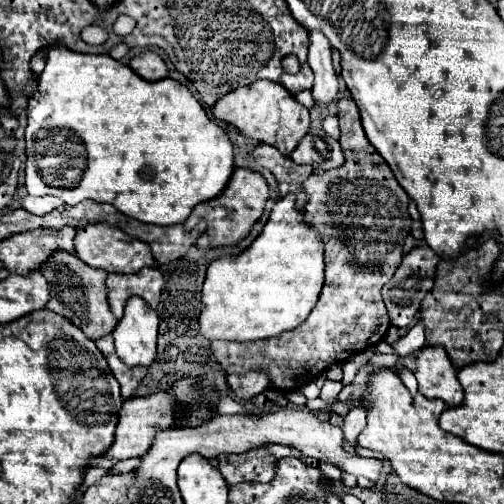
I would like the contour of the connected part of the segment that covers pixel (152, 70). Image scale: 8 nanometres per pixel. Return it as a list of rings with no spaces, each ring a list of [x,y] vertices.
[[[141,52],[135,58],[131,58],[129,68],[135,70],[143,80],[161,80],[167,78],[167,66],[155,52]]]

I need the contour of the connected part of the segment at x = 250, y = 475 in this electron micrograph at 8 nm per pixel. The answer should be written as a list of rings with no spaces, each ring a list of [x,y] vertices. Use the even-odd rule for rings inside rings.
[[[255,448],[243,454],[219,454],[217,468],[227,484],[235,484],[235,470],[241,482],[271,482],[279,460],[267,448]]]

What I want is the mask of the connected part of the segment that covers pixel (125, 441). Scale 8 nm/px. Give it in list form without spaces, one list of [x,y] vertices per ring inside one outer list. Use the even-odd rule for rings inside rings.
[[[155,392],[155,394],[125,400],[123,408],[119,412],[115,444],[107,450],[107,454],[103,458],[123,460],[123,458],[143,456],[151,448],[151,442],[159,430],[177,428],[175,418],[183,418],[183,414],[179,412],[179,406],[175,406],[175,398],[171,398],[171,394],[167,394],[167,392]]]

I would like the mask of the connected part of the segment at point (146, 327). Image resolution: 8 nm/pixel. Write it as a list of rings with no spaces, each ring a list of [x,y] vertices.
[[[133,296],[125,306],[125,316],[113,330],[117,356],[129,366],[149,368],[157,358],[157,312],[143,302],[143,298]]]

